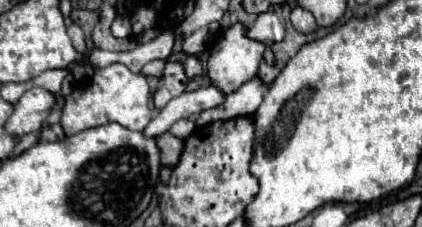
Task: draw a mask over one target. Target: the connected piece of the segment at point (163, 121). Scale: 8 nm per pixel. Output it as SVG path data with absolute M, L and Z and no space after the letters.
M204 86L198 88L194 92L184 92L178 98L170 100L152 120L150 124L144 128L144 136L148 138L158 138L164 132L170 130L170 126L180 120L180 118L190 118L190 114L200 114L202 110L208 108L216 108L224 102L224 94L214 88L214 86Z

